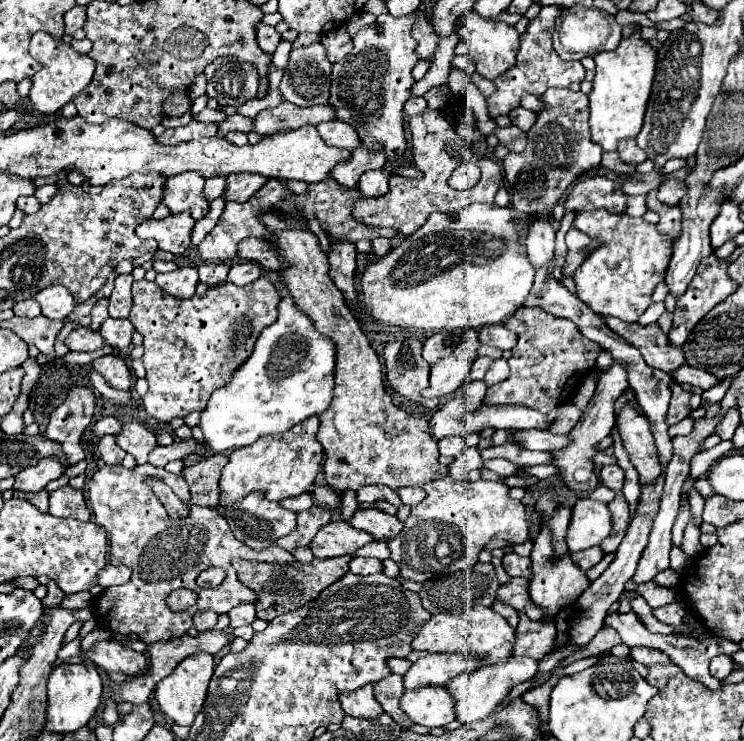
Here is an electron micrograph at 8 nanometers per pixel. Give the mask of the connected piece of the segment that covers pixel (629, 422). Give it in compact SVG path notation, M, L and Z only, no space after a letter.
M625 404L617 416L617 428L627 456L639 472L639 484L653 484L653 480L657 480L661 474L661 460L657 460L657 448L653 444L649 420L639 416L631 404Z

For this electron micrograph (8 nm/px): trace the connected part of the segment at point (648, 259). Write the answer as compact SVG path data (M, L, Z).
M585 208L585 212L577 212L573 228L601 241L599 248L595 248L573 272L577 296L599 316L637 322L651 304L655 286L665 276L671 242L659 234L653 224L627 214L613 214L605 208Z

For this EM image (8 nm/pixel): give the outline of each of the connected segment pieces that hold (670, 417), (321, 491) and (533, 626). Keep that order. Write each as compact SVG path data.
M671 382L669 388L671 388L673 396L671 396L671 404L669 404L669 412L667 412L665 422L669 426L673 426L673 424L677 424L677 422L681 422L683 418L689 416L689 412L691 412L691 406L689 406L691 394L685 394L683 388L677 382Z
M329 486L315 488L313 490L313 498L315 498L315 504L327 506L327 508L339 508L339 504L341 504L341 498Z
M519 612L519 626L515 634L517 642L513 654L541 660L545 654L553 650L553 640L557 636L557 630L553 622L543 622L543 620L533 622L525 616L525 612Z

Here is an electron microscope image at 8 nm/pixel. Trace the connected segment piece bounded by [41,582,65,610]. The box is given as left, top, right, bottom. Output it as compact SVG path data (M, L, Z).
M49 582L49 586L47 586L47 596L41 600L41 604L43 604L43 610L49 610L49 608L53 608L53 606L59 606L61 604L61 600L63 600L63 596L65 596L65 592L61 592L59 588L57 588L57 584L55 582Z

